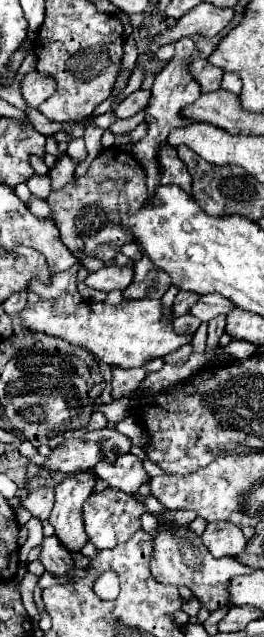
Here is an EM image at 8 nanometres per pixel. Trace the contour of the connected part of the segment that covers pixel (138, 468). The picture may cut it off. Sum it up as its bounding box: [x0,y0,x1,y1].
[94,454,150,494]

